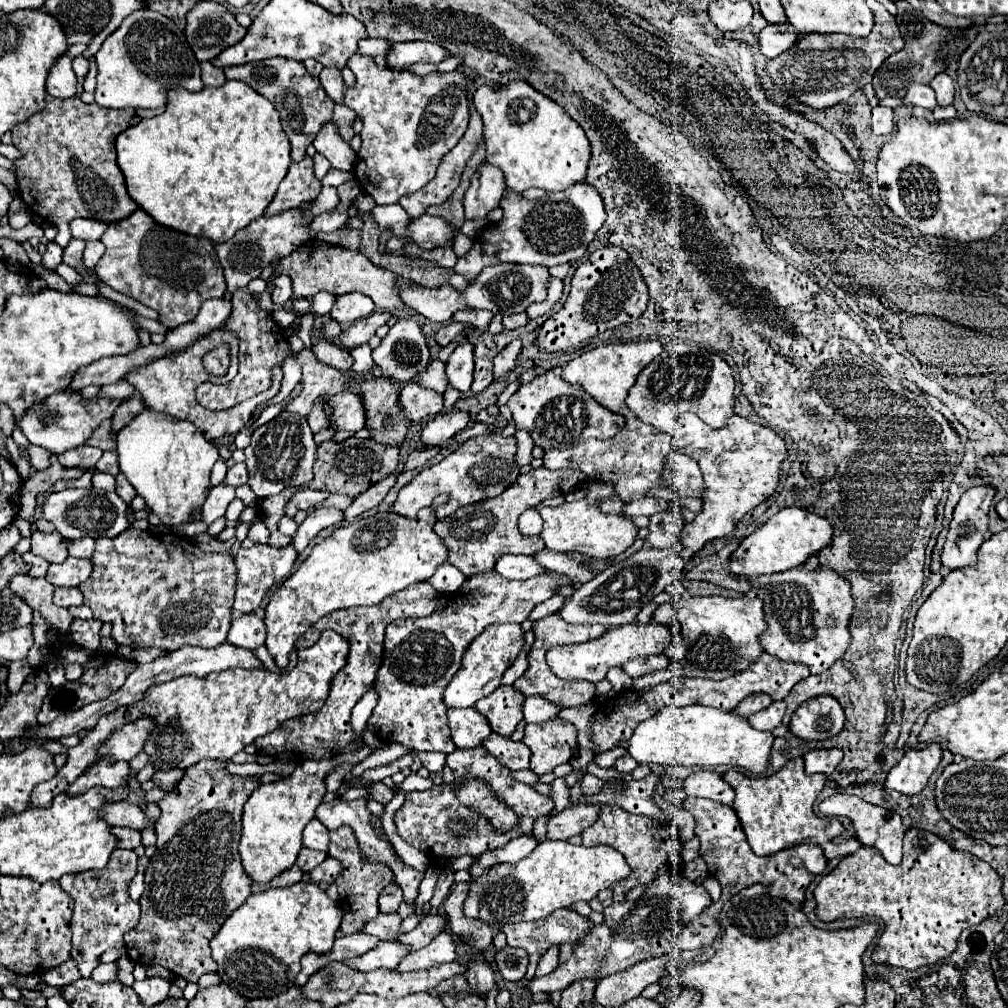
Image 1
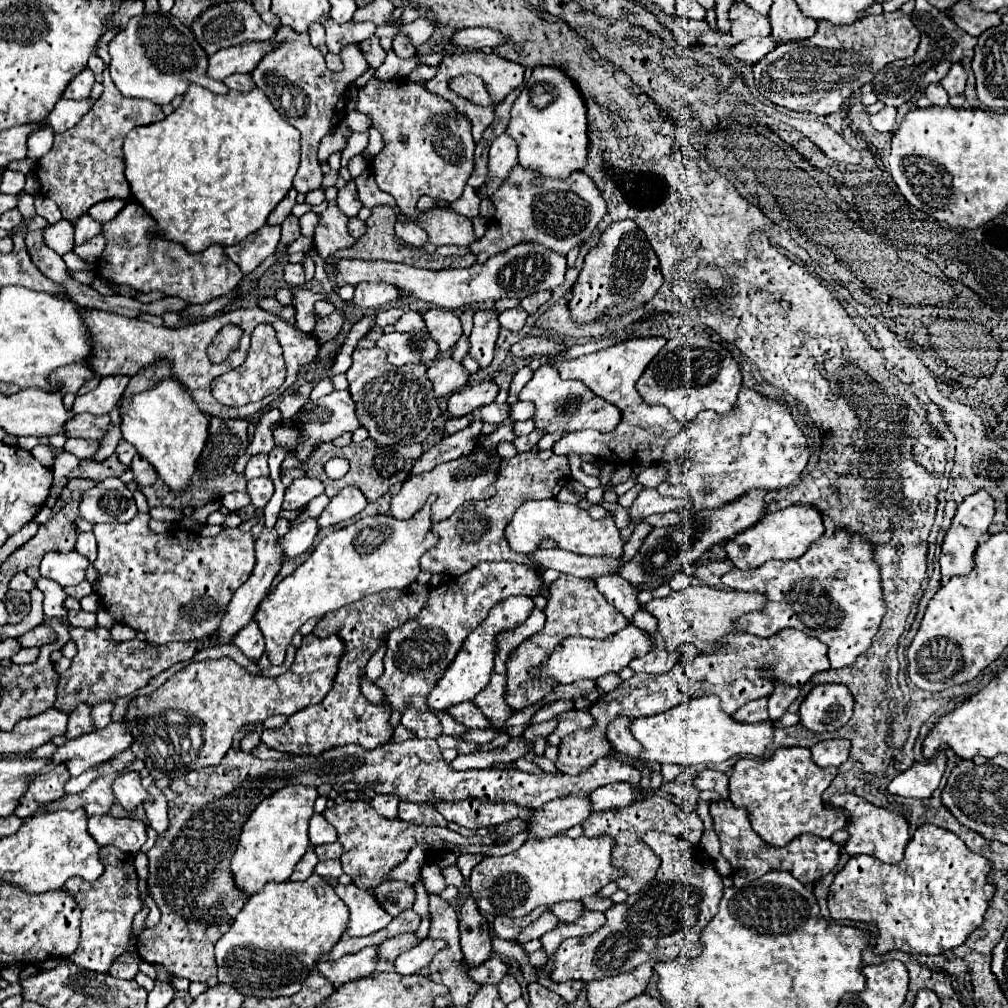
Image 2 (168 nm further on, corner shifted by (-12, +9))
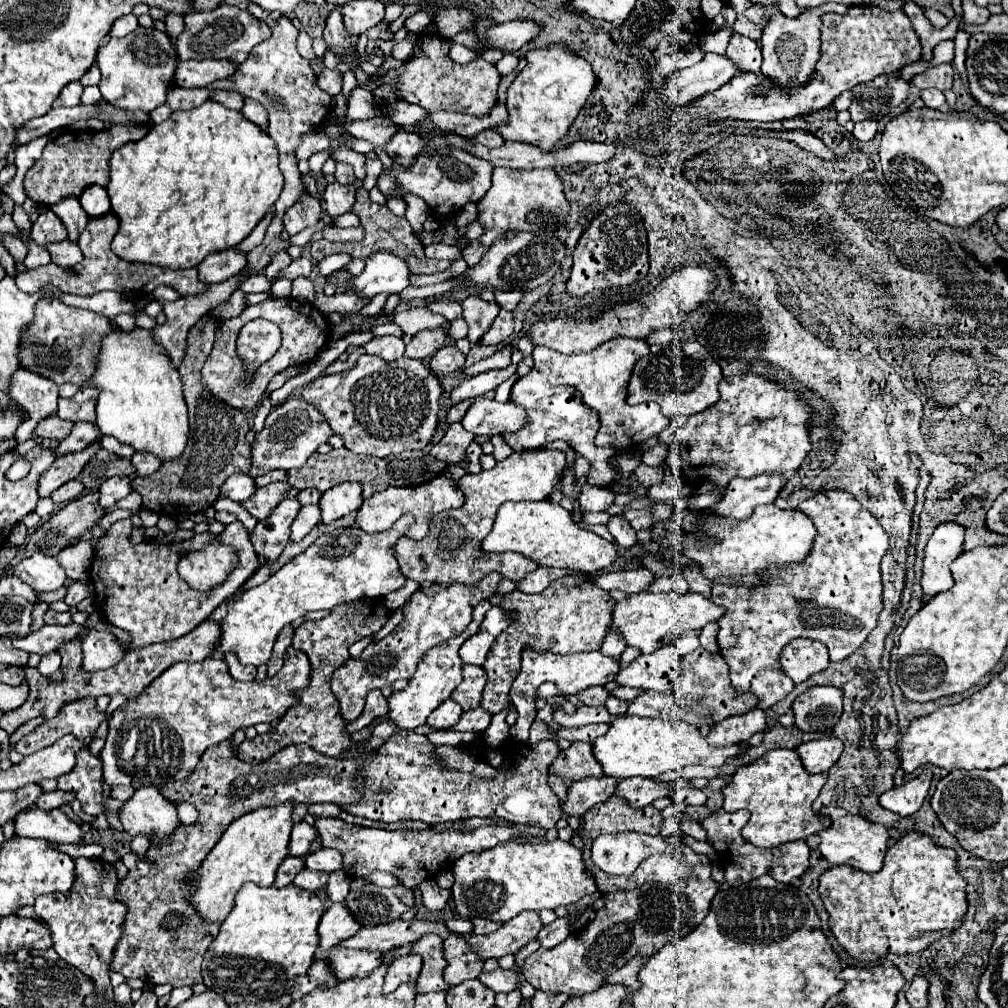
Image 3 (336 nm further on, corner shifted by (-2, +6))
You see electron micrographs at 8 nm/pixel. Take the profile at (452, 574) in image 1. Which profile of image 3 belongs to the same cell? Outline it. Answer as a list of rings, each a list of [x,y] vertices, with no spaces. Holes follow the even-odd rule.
[[[407,579],[403,587],[399,587],[397,591],[393,591],[393,593],[389,593],[389,595],[385,595],[385,607],[391,609],[391,611],[403,607],[403,605],[405,605],[405,599],[411,597],[415,589],[417,589],[417,583],[411,581],[411,579]]]

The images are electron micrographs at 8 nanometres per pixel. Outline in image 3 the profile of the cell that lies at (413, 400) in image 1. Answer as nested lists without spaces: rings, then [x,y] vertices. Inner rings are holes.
[[[445,345],[443,349],[439,349],[433,357],[431,357],[431,373],[437,375],[437,377],[443,377],[443,375],[453,375],[453,373],[459,373],[463,369],[463,363],[465,363],[465,357],[463,353],[457,349],[457,347],[449,347]]]

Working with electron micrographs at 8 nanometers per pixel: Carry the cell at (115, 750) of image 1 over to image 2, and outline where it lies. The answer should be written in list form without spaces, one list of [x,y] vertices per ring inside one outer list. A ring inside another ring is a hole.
[[[109,722],[103,730],[67,740],[53,752],[51,762],[63,762],[71,776],[79,776],[87,768],[93,768],[99,762],[105,762],[107,758],[127,750],[131,744],[133,734],[129,726],[125,722]]]

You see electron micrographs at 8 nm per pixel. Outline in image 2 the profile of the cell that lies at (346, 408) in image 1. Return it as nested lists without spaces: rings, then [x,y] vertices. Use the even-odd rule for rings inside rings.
[[[347,390],[331,392],[319,400],[309,400],[293,418],[295,426],[299,426],[299,432],[303,434],[303,446],[295,448],[295,458],[299,462],[305,462],[311,458],[311,454],[325,442],[333,442],[343,432],[355,432],[359,428],[359,420],[355,416],[355,404],[351,400],[351,394]]]

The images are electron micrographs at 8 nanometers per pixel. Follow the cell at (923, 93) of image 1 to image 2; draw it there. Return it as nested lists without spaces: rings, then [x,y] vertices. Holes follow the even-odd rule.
[[[931,84],[931,86],[927,86],[925,96],[927,96],[935,106],[947,106],[947,104],[949,104],[949,102],[947,102],[949,96],[947,96],[947,92],[943,90],[941,84]]]

